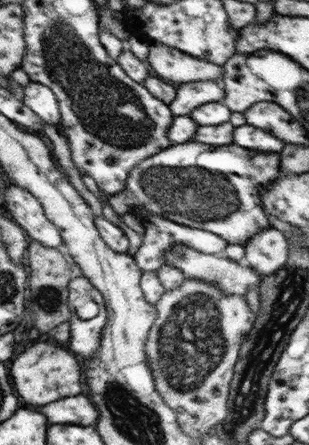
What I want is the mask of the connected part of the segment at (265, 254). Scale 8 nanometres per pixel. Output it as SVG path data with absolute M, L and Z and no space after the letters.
M269 226L248 239L243 261L261 277L273 275L286 264L289 244L284 233Z

